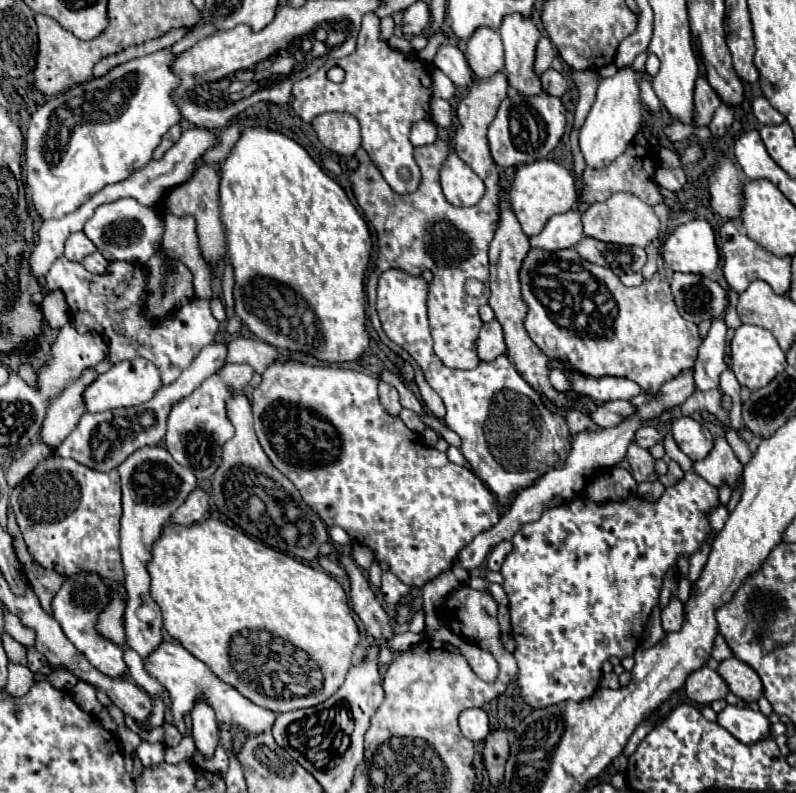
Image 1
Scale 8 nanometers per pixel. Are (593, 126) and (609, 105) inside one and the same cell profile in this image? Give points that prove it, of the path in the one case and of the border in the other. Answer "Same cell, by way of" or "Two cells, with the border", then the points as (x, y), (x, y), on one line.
Same cell, by way of (604, 116)

